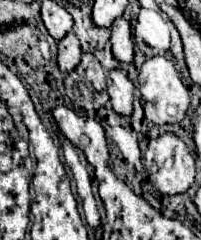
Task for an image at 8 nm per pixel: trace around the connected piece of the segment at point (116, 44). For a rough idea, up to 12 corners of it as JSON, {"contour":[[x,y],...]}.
{"contour":[[117,17],[109,39],[113,57],[133,61],[133,35],[127,19]]}

